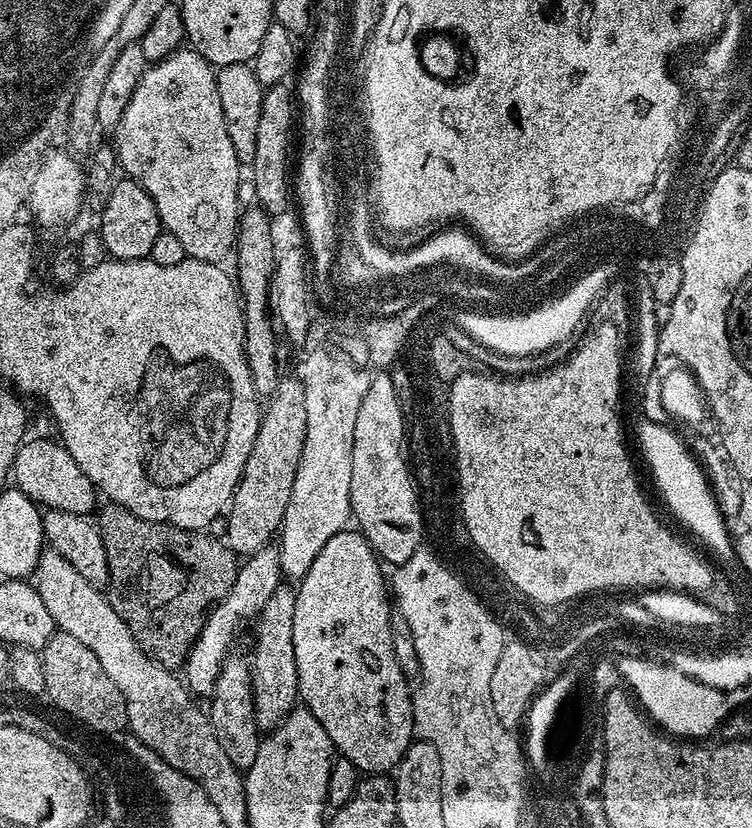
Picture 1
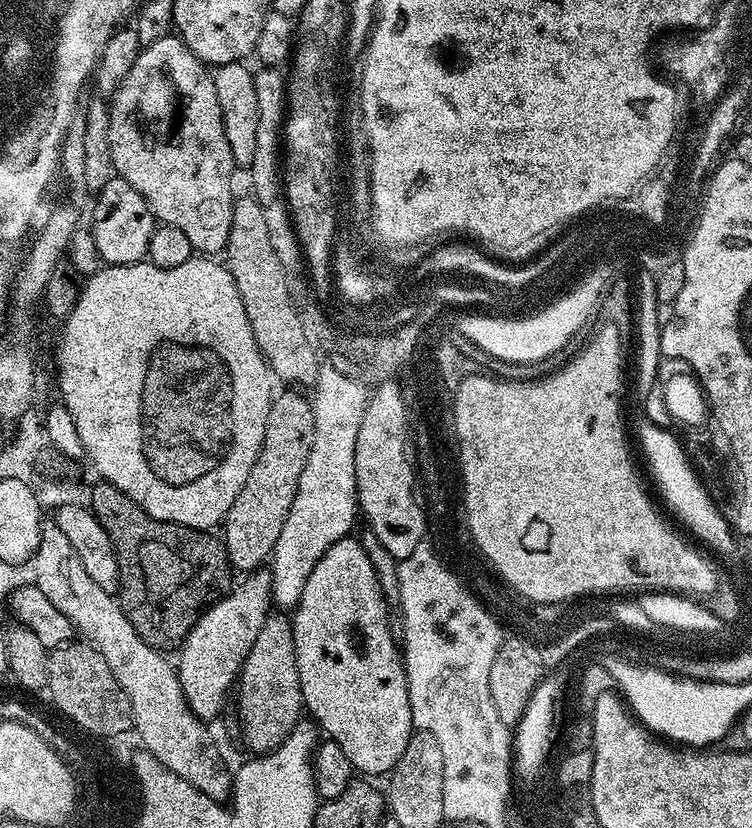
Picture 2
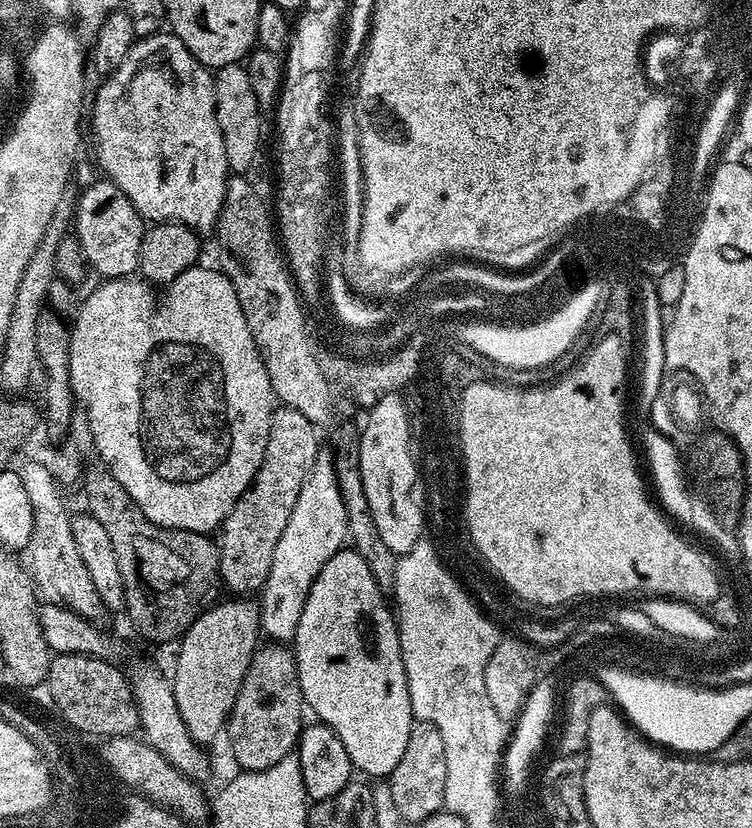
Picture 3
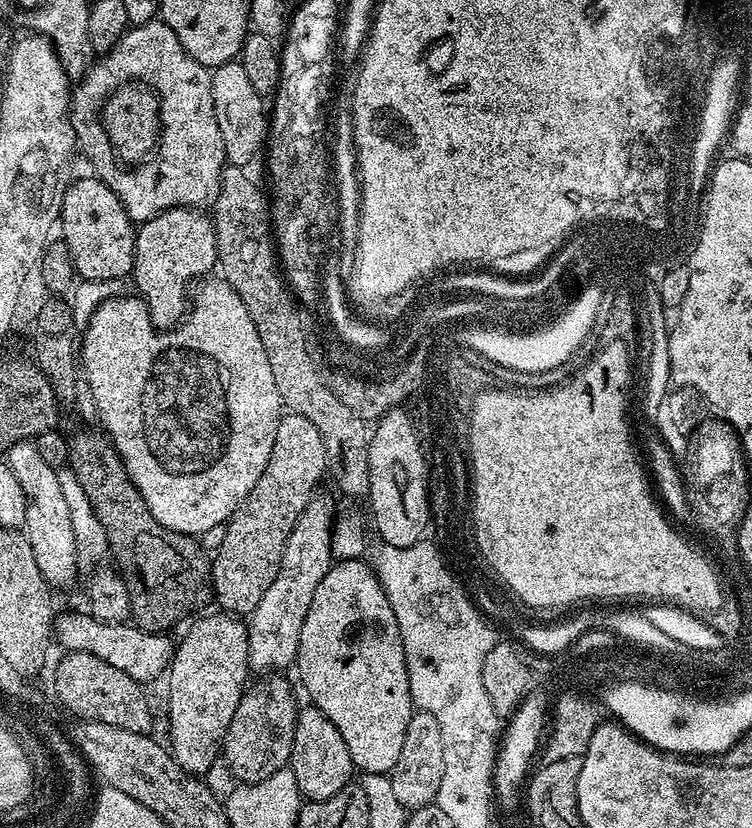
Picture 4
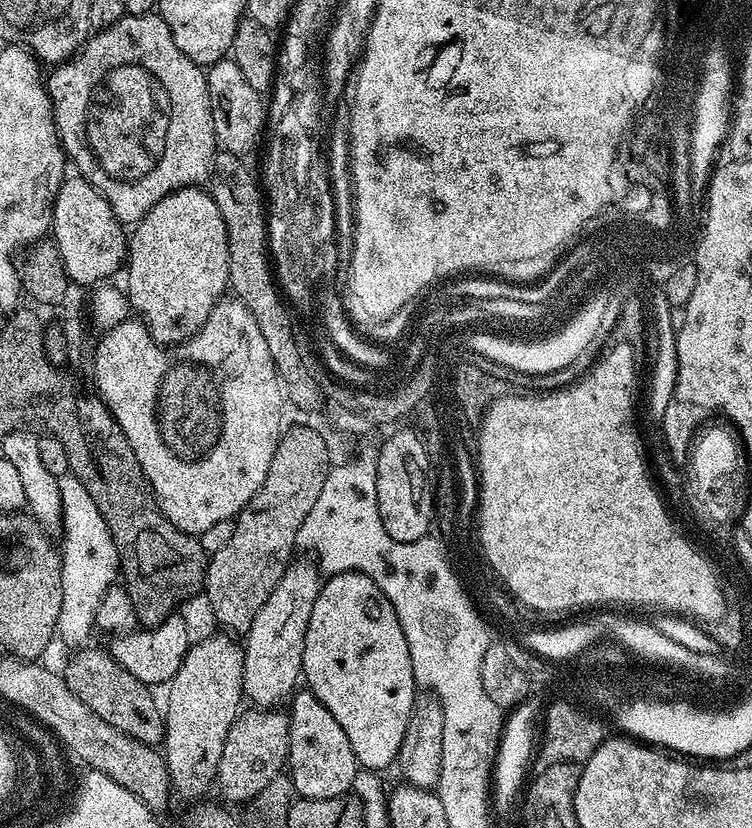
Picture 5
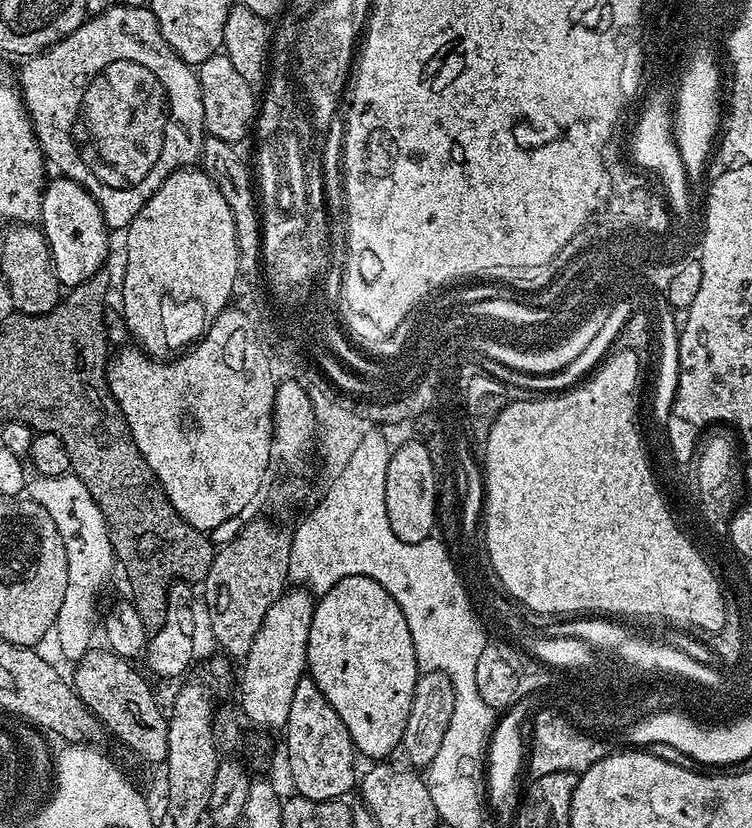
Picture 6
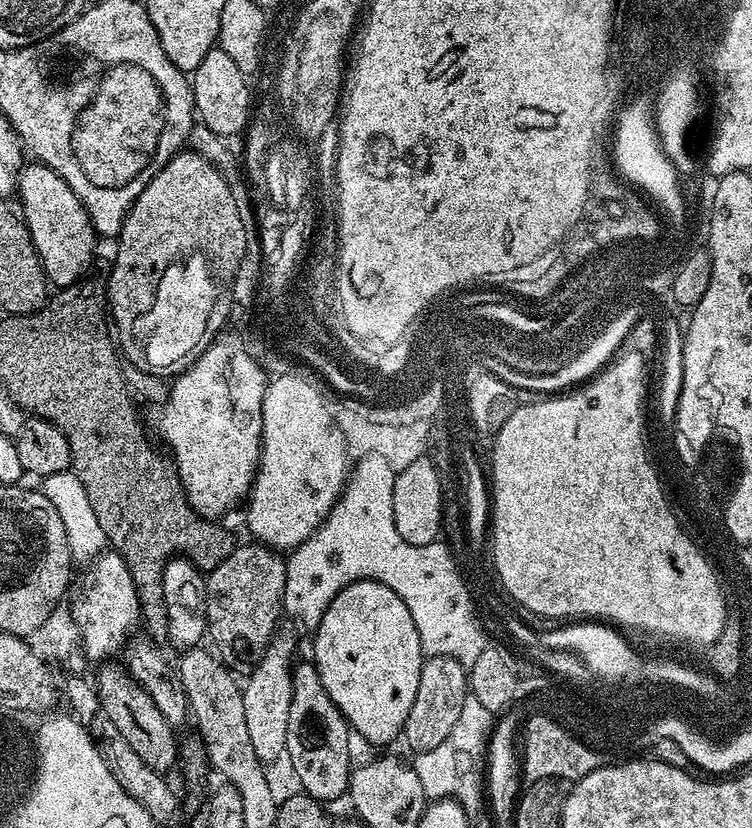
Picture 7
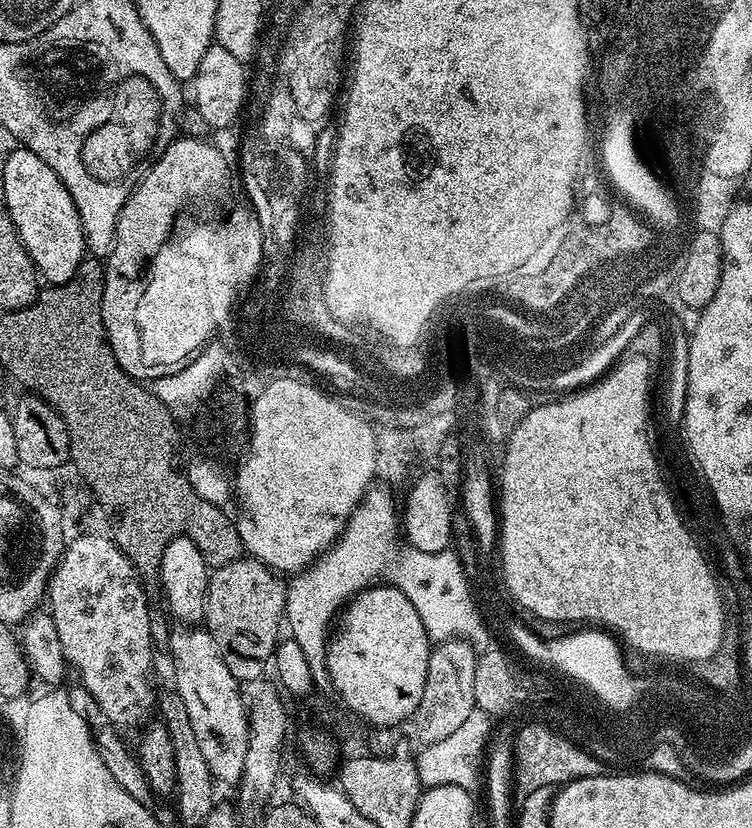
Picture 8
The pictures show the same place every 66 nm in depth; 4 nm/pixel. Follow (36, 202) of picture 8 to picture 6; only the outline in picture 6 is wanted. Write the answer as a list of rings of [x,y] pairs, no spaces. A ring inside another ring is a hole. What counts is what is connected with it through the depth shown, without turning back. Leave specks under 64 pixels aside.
[[[67,178],[56,179],[60,180],[49,179],[45,183],[38,224],[52,251],[56,277],[65,289],[70,289],[86,282],[105,267],[110,229],[98,202],[81,184]]]

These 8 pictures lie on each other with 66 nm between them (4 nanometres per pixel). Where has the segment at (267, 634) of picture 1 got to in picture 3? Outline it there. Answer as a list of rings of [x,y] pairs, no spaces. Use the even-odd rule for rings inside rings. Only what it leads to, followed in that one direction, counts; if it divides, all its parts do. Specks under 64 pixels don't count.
[[[284,642],[261,643],[252,655],[246,678],[242,678],[238,698],[234,698],[232,713],[228,716],[226,725],[226,740],[228,736],[229,742],[232,743],[232,756],[237,764],[235,767],[245,772],[270,770],[270,766],[282,762],[282,758],[293,755],[300,743],[304,716],[306,717],[306,705],[302,686],[298,682],[295,651]]]

